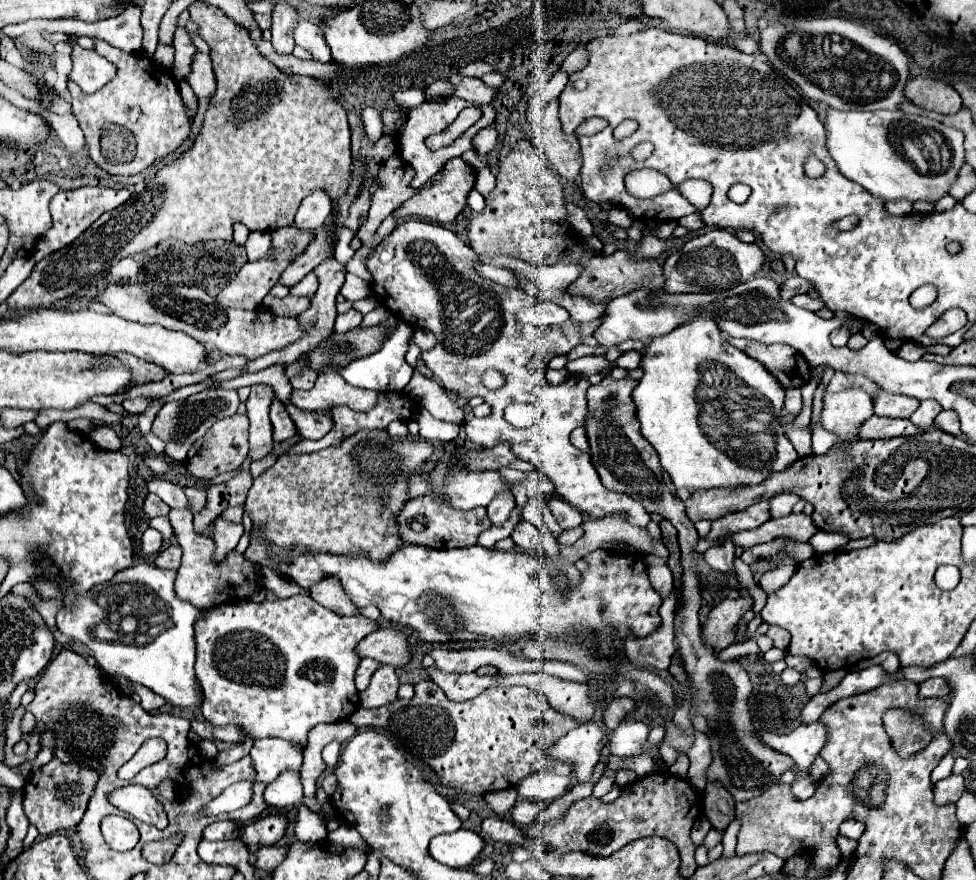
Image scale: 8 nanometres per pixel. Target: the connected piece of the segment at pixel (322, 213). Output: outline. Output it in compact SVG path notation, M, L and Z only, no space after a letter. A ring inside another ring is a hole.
M316 190L302 200L294 224L296 228L302 230L318 230L330 216L330 212L332 212L332 200L322 190Z

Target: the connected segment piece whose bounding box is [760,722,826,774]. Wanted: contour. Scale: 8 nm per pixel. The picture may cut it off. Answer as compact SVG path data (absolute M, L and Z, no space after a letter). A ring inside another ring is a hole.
M814 722L808 726L798 726L794 732L782 736L760 732L760 738L776 752L790 756L798 766L796 772L804 774L804 770L808 770L808 766L814 762L814 758L820 754L822 746L826 744L826 726Z

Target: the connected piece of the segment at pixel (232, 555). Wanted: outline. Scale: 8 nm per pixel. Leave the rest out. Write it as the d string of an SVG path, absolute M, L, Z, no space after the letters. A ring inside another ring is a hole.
M170 510L168 514L174 536L178 544L182 546L182 566L178 568L178 576L174 582L174 592L180 600L194 604L196 608L214 608L220 604L234 604L234 602L244 602L252 594L256 594L262 584L260 576L256 574L254 562L250 562L244 554L236 554L236 550L228 552L224 560L214 562L212 552L214 552L214 540L206 534L196 534L192 528L192 512L188 510Z

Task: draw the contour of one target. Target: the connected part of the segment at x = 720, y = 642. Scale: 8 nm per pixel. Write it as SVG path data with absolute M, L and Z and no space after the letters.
M740 596L736 600L722 600L708 616L702 636L708 646L714 650L724 650L734 642L734 626L738 624L740 616L748 610L752 610L752 596Z

